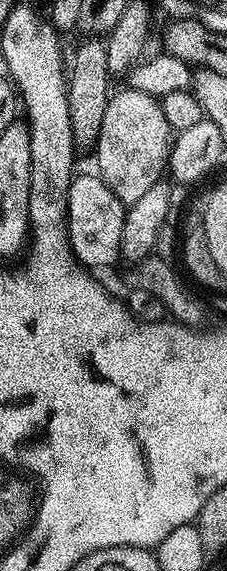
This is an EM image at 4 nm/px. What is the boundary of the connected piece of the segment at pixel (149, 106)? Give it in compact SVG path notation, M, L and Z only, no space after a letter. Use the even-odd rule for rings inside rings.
M127 87L111 92L104 107L104 119L96 138L98 169L101 179L109 189L129 207L141 199L148 187L163 180L172 144L172 131L164 119L162 102L144 91Z

